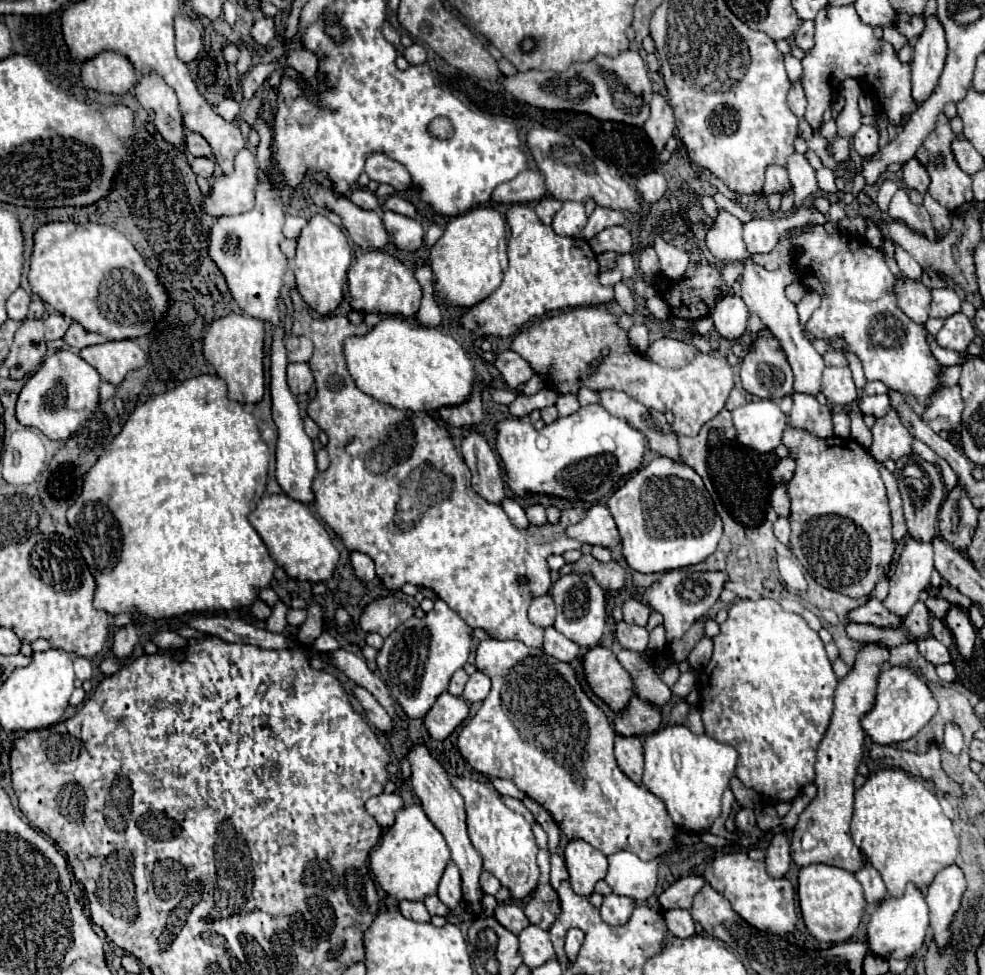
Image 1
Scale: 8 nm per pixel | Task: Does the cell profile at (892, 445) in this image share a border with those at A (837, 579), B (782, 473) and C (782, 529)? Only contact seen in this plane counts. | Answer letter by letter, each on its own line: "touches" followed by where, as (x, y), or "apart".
A: touches (872, 456)
B: apart
C: apart

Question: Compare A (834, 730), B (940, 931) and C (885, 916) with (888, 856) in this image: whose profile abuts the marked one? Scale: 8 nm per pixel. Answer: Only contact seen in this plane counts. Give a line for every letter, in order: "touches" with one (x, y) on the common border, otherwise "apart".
A: touches (850, 829)
B: touches (939, 871)
C: touches (905, 888)

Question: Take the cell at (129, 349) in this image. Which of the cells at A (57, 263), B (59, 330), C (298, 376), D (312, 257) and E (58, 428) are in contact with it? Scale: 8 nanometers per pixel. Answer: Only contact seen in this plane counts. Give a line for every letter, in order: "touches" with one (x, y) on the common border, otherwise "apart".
A: touches (121, 339)
B: apart
C: apart
D: apart
E: touches (90, 365)

